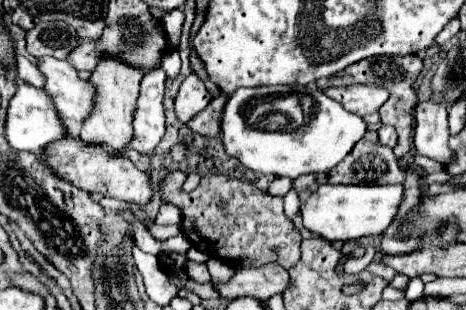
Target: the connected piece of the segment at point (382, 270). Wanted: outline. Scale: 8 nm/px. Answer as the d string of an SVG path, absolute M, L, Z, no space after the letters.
M375 258L375 260L369 264L369 272L371 272L371 274L375 274L375 276L385 278L387 282L391 282L391 278L397 274L393 268L389 268L387 264L383 264L379 258Z

